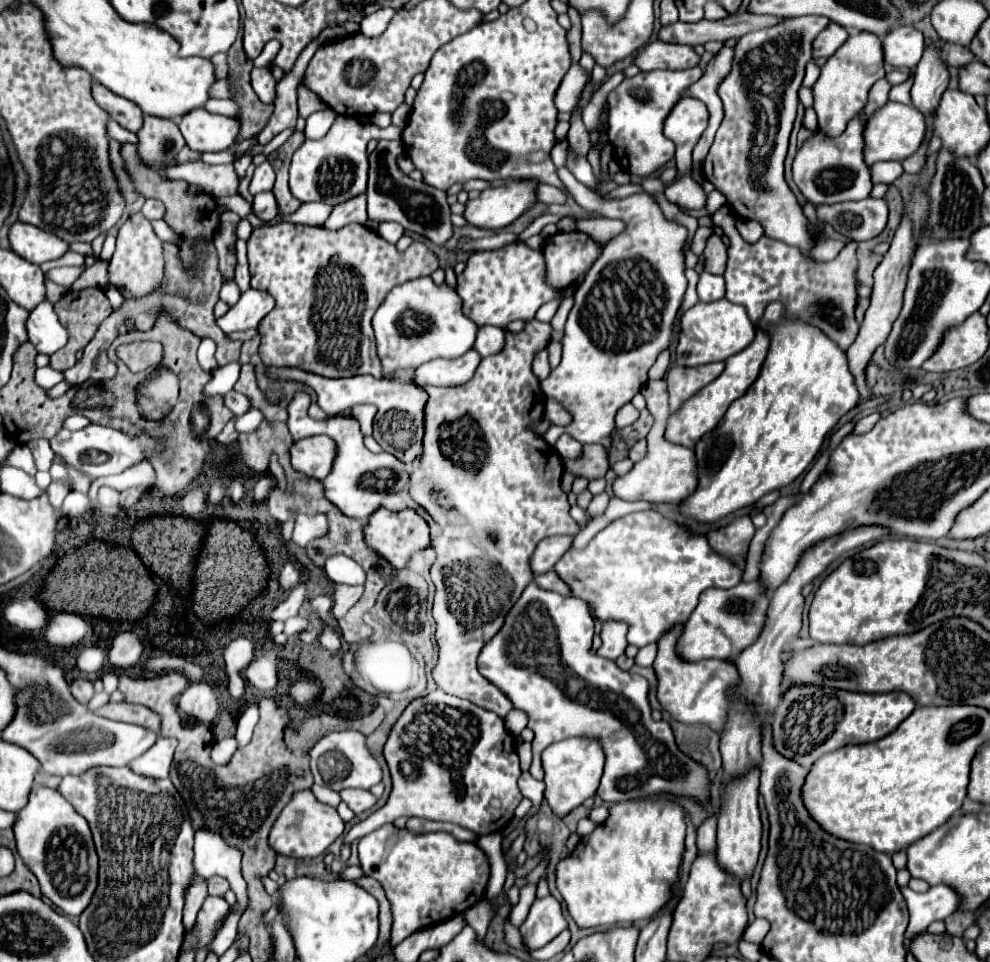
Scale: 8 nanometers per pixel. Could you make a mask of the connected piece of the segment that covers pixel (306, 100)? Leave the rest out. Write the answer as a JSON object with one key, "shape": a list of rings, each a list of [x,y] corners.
{"shape":[[[299,88],[299,116],[307,118],[309,114],[327,108],[317,94],[313,94],[309,88]]]}

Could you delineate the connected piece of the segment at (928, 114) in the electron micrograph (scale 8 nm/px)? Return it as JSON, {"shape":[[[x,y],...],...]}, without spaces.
{"shape":[[[937,40],[925,48],[925,54],[917,66],[917,72],[913,78],[913,88],[911,88],[911,104],[927,120],[927,134],[925,134],[925,142],[921,146],[921,152],[927,150],[927,144],[933,136],[931,118],[933,118],[933,114],[939,106],[939,100],[941,100],[943,92],[947,90],[947,82],[949,82],[947,66],[945,66],[945,62],[941,62],[941,58],[937,54],[939,48],[935,48],[937,44],[941,44],[941,40]]]}

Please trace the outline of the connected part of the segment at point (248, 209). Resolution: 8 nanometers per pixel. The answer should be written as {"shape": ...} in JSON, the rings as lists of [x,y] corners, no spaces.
{"shape":[[[235,194],[235,196],[225,196],[225,198],[217,198],[217,202],[219,202],[221,206],[225,206],[225,208],[229,208],[231,212],[237,212],[241,220],[245,220],[245,218],[253,212],[253,206],[251,206],[243,196],[239,196],[239,194]]]}

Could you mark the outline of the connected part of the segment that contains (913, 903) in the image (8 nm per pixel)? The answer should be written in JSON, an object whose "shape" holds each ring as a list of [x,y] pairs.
{"shape":[[[947,884],[933,886],[923,894],[913,892],[907,886],[901,886],[899,890],[909,908],[909,928],[905,934],[905,946],[909,946],[909,940],[913,936],[925,932],[931,922],[945,920],[949,914],[953,914],[959,908],[959,900],[961,900],[957,890],[953,890]]]}

